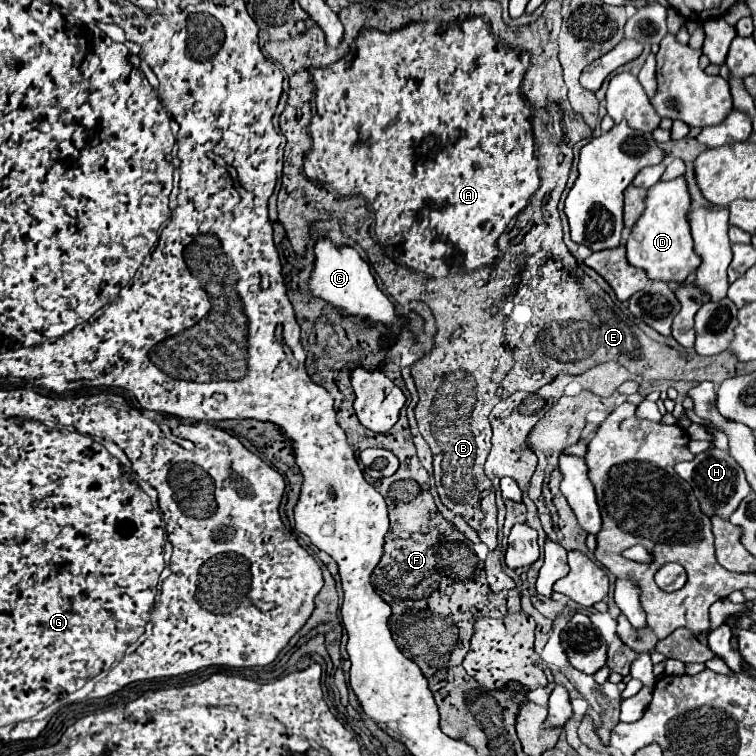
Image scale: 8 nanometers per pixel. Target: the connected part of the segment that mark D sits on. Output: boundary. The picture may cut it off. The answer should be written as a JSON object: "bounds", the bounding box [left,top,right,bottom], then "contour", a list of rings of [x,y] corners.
{"bounds":[625,177,699,285],"contour":[[[679,177],[673,181],[659,181],[649,189],[645,205],[645,213],[639,217],[625,241],[627,261],[633,263],[633,267],[641,267],[649,279],[681,285],[699,265],[699,257],[693,251],[693,239],[687,221],[691,197],[685,179]]]}

